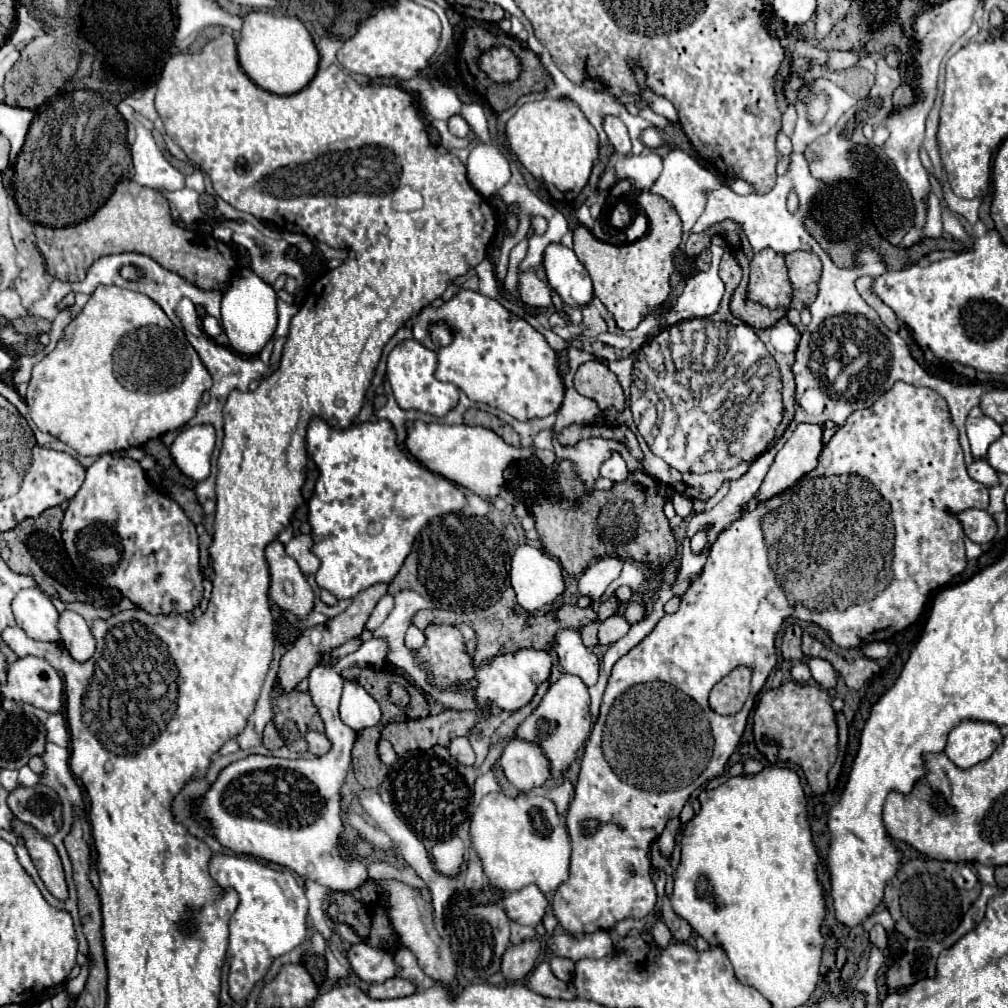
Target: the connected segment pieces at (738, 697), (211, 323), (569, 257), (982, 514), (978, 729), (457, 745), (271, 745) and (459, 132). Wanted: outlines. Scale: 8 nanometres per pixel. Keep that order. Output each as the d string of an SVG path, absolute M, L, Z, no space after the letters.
M746 666L734 668L710 692L710 708L718 714L740 712L750 690L750 670Z
M204 316L202 329L208 336L220 336L222 334L222 326L218 324L218 320L214 316Z
M550 244L544 254L548 284L572 308L584 308L592 300L592 280L576 254L562 244Z
M966 510L958 514L960 522L964 524L966 536L976 544L988 544L996 536L996 522L986 510Z
M966 720L956 726L950 736L944 754L962 770L968 770L992 756L1000 746L1002 734L1000 728L988 722Z
M466 736L454 738L454 740L450 742L448 750L450 750L450 754L452 754L458 762L462 762L462 764L466 764L466 766L472 766L472 764L474 764L474 750L472 750L472 746L470 746L470 742L468 742Z
M268 722L266 728L264 728L262 744L264 744L268 750L276 750L276 748L282 748L282 746L284 746L284 740L280 738L280 734L276 732L276 726L274 726L272 722Z
M452 116L452 118L448 120L448 126L450 126L450 132L452 132L454 136L458 136L458 138L466 138L466 136L470 134L470 126L468 126L466 120L460 118L460 116Z

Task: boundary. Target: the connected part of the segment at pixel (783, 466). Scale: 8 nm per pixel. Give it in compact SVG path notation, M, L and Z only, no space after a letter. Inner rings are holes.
M800 424L792 438L784 444L784 448L776 454L774 458L774 464L770 466L760 490L756 492L756 496L752 498L754 504L760 504L760 502L766 502L778 494L782 494L784 490L792 488L804 474L808 474L810 470L816 468L816 462L818 462L818 456L822 452L822 428L818 424Z

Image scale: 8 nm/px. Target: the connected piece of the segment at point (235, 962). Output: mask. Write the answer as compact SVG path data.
M214 854L210 874L222 888L234 888L240 896L240 906L230 918L230 996L244 1004L248 992L264 978L274 958L294 950L306 938L308 898L304 888L288 870L274 870L248 856Z

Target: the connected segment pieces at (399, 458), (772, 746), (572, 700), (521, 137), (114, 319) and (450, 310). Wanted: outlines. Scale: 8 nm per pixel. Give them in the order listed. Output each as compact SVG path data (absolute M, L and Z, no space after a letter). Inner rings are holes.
M314 416L306 430L306 450L320 470L314 494L308 502L308 524L312 526L314 540L312 552L320 560L314 578L318 588L332 592L338 600L354 598L358 592L378 582L388 584L398 574L424 524L440 514L460 512L466 506L466 494L458 484L430 472L416 458L400 450L396 430L388 420L356 422L342 430L330 426L324 418Z
M786 682L764 692L754 710L754 742L758 752L770 762L794 762L802 768L808 786L816 796L828 790L828 770L836 760L838 732L836 714L830 706L830 692L814 682Z
M564 672L560 674L558 680L554 680L548 686L536 710L516 728L514 738L540 746L550 762L550 776L554 780L560 780L570 770L570 764L576 760L576 752L588 740L590 730L592 730L592 720L590 720L588 688L578 676Z
M540 100L540 102L528 102L524 104L508 122L506 122L506 140L520 160L520 164L544 184L548 194L560 202L560 194L564 194L566 200L574 200L584 184L588 182L592 164L598 158L598 134L592 128L592 124L584 118L582 110L570 102L570 100Z
M98 286L82 312L68 324L56 350L34 366L26 404L42 432L72 446L80 456L100 456L142 446L152 438L182 428L196 414L198 402L210 386L212 376L186 334L172 324L152 298L120 286Z
M460 290L452 300L444 302L438 308L426 306L416 316L412 334L414 334L414 340L418 340L420 344L424 344L426 348L430 348L438 354L436 378L442 382L456 384L474 402L484 402L502 412L508 412L510 416L514 416L518 420L528 420L528 418L544 418L544 416L556 412L564 400L564 386L562 386L562 378L556 370L556 352L552 350L552 346L524 318L510 314L496 300L486 298L480 292ZM438 320L448 322L456 332L450 346L436 348L428 334L428 326Z

